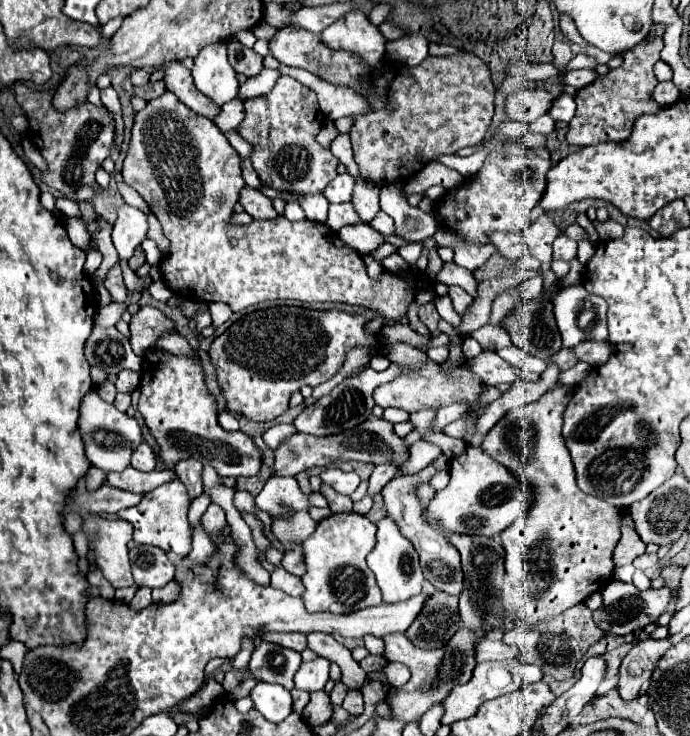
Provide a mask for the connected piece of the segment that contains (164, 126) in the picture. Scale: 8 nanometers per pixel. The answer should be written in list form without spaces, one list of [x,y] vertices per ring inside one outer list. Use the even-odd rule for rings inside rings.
[[[165,92],[163,96],[149,100],[147,106],[135,114],[135,124],[133,124],[133,130],[131,130],[131,144],[129,144],[129,152],[127,152],[127,158],[123,162],[121,174],[123,174],[123,180],[149,202],[153,214],[157,216],[157,220],[163,226],[163,234],[171,240],[169,254],[161,260],[163,280],[171,290],[175,290],[175,294],[179,294],[185,300],[191,300],[191,302],[225,302],[225,304],[231,306],[233,312],[239,312],[247,306],[251,306],[251,304],[259,304],[259,302],[265,302],[265,300],[279,300],[279,298],[295,298],[295,300],[303,300],[303,302],[315,302],[315,300],[317,302],[347,302],[347,304],[377,310],[383,318],[395,318],[395,320],[401,320],[401,316],[407,310],[409,278],[403,280],[401,276],[395,276],[393,272],[383,272],[379,280],[369,278],[363,258],[355,250],[351,250],[347,244],[339,242],[337,232],[329,230],[325,224],[317,224],[317,222],[311,222],[311,220],[289,222],[287,218],[277,216],[275,220],[253,220],[248,225],[231,225],[230,217],[233,214],[233,206],[239,200],[239,190],[245,186],[245,180],[241,176],[241,158],[235,154],[235,150],[231,148],[231,144],[227,142],[223,132],[211,120],[195,114],[191,108],[187,108],[183,102],[179,102],[179,98],[175,98],[175,94],[171,94],[171,92]]]

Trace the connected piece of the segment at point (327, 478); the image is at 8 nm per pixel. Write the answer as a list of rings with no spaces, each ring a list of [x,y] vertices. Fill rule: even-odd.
[[[329,468],[329,470],[321,472],[321,480],[323,480],[323,484],[331,486],[333,490],[337,490],[339,494],[345,494],[345,496],[351,496],[361,482],[357,472],[343,472],[339,468]]]

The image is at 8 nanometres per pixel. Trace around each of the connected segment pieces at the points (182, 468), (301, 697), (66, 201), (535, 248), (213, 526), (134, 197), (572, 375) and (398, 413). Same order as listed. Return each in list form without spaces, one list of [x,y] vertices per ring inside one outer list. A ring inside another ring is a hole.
[[[181,460],[179,464],[175,464],[175,470],[179,474],[179,480],[187,486],[191,500],[203,494],[203,484],[201,484],[203,464],[199,464],[197,460]]]
[[[297,688],[291,690],[291,696],[293,696],[293,710],[295,712],[303,712],[303,708],[309,704],[309,692],[301,692]]]
[[[57,196],[57,204],[55,204],[67,218],[81,218],[81,212],[79,212],[79,206],[77,202],[73,202],[71,198],[63,198],[63,196]]]
[[[543,214],[523,232],[523,238],[527,242],[529,254],[535,256],[541,264],[549,264],[551,262],[551,244],[559,234],[561,232],[553,224],[553,220],[547,214]]]
[[[211,503],[201,517],[201,524],[207,534],[219,533],[227,525],[224,510],[219,505]]]
[[[119,184],[119,192],[123,194],[123,198],[125,198],[125,202],[127,204],[131,204],[131,206],[137,206],[137,208],[141,208],[143,212],[147,212],[147,214],[151,214],[151,210],[149,210],[149,206],[147,206],[147,202],[137,194],[137,192],[133,192],[127,184]]]
[[[579,362],[579,364],[577,364],[577,366],[573,366],[571,370],[561,372],[561,374],[559,374],[559,382],[575,386],[575,384],[579,384],[579,382],[585,378],[585,374],[589,374],[589,370],[591,370],[591,366],[587,366],[587,364]]]
[[[385,408],[385,414],[383,414],[385,420],[397,424],[397,422],[407,422],[409,420],[409,412],[405,410],[399,410],[399,408]]]

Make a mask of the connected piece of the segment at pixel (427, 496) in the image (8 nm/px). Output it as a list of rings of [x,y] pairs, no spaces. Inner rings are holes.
[[[425,482],[425,484],[419,484],[419,486],[415,488],[415,494],[417,494],[417,498],[423,502],[423,508],[427,508],[429,502],[431,502],[431,498],[433,498],[437,492],[435,492],[435,488],[433,488],[429,482]]]

